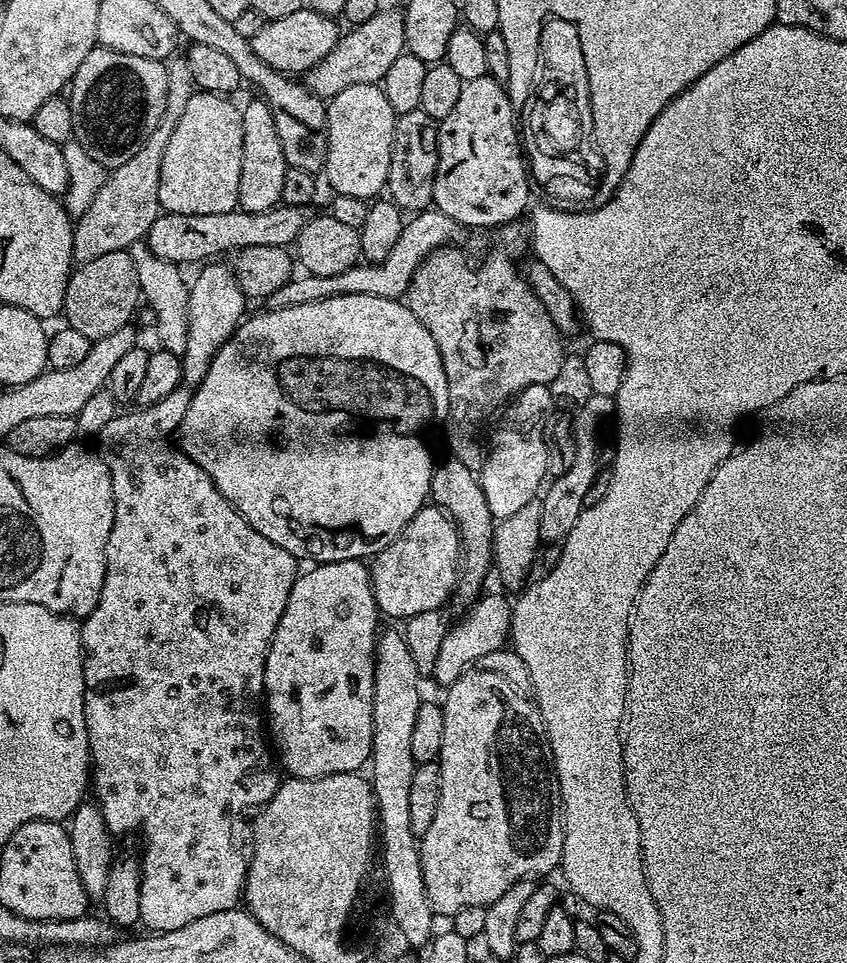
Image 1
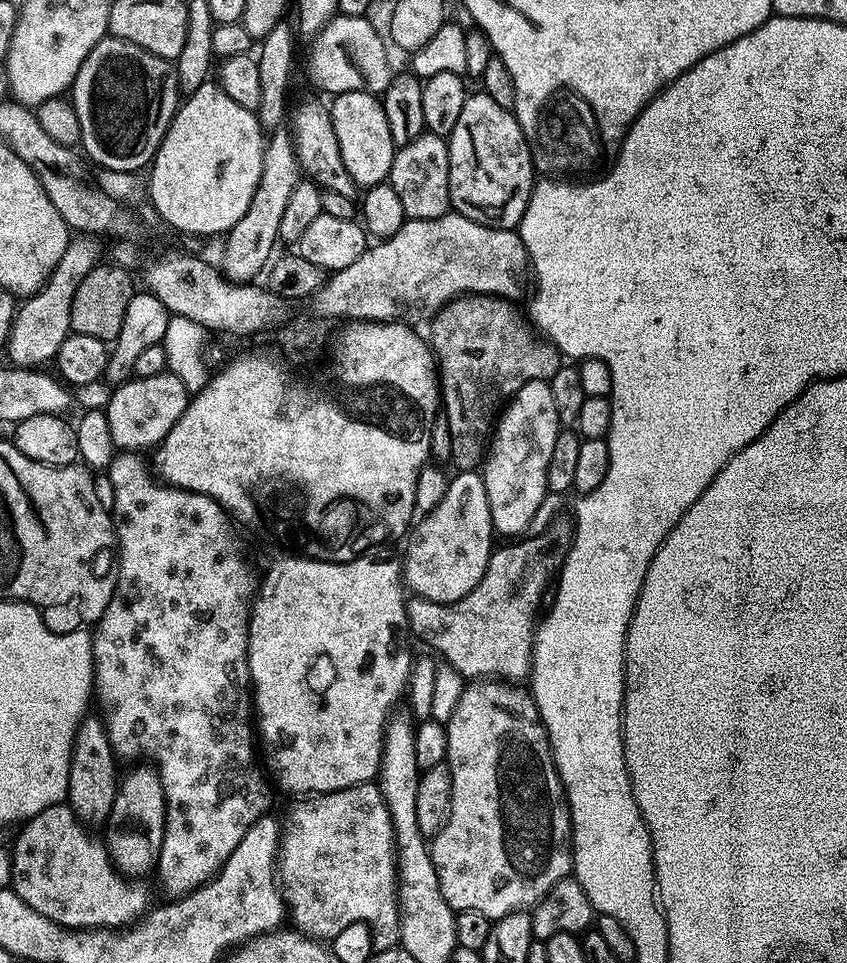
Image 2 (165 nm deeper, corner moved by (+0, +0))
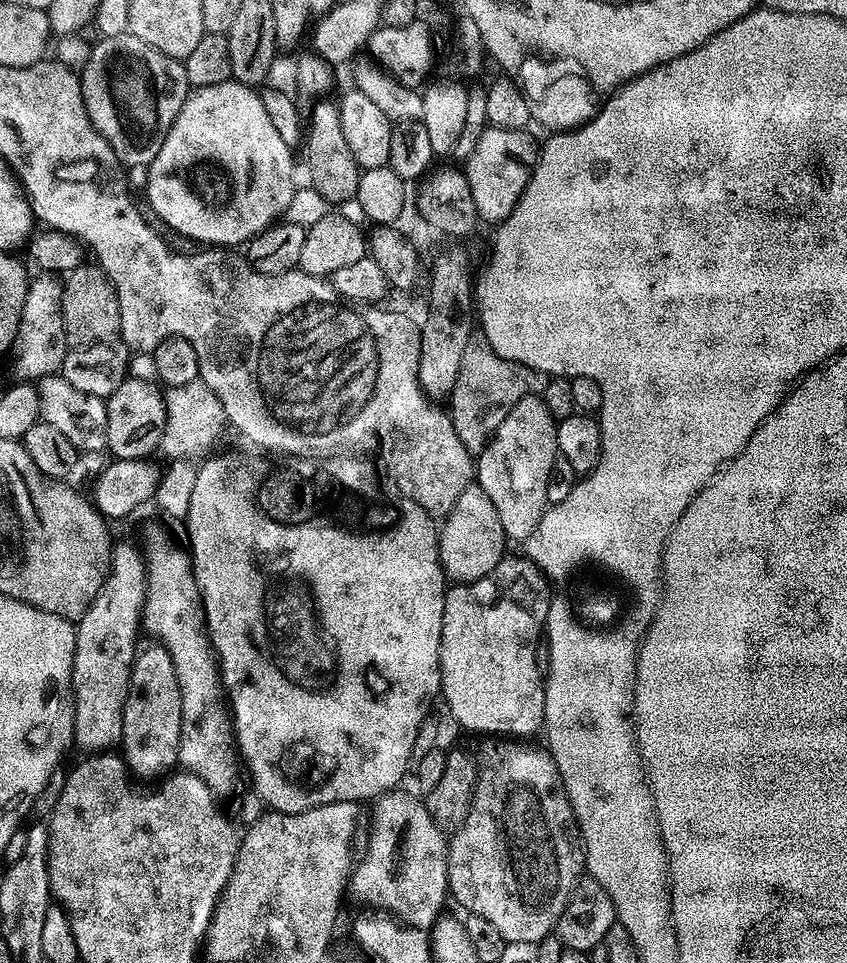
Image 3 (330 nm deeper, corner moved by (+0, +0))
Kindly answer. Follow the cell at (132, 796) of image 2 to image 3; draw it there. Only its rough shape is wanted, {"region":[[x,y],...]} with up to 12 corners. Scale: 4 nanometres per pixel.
{"region":[[141,647],[122,759],[159,781],[180,758],[182,694],[167,650]]}

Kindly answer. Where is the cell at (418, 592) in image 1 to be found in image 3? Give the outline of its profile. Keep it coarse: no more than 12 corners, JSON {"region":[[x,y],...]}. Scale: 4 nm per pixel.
{"region":[[470,483],[438,528],[445,577],[472,584],[506,555],[498,510]]}

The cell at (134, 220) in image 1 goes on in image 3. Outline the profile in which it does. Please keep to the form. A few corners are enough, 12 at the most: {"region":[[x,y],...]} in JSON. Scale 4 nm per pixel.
{"region":[[29,281],[10,366],[20,382],[57,375],[70,350],[63,281]]}

